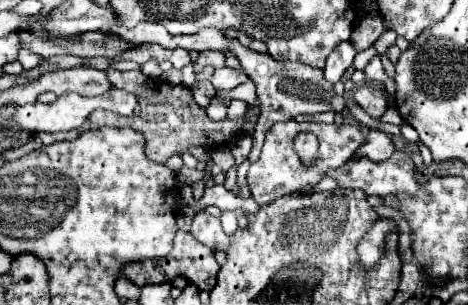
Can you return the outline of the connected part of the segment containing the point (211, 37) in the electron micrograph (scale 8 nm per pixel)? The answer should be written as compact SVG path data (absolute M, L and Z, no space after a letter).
M138 22L134 28L126 28L126 26L114 26L108 34L116 36L116 38L124 38L130 44L142 44L142 42L154 42L160 44L164 48L186 48L186 50L196 50L196 52L206 52L206 50L218 50L218 52L232 52L242 70L246 72L246 76L256 84L256 94L258 94L258 102L260 102L260 114L258 114L258 122L254 128L254 146L250 152L250 162L254 162L260 156L262 150L262 142L264 142L264 134L268 132L268 128L276 122L282 120L290 120L296 118L300 114L316 114L316 112L342 112L346 108L346 98L336 94L332 88L328 88L328 82L322 76L322 70L314 70L308 64L302 62L276 62L270 54L260 54L254 50L246 50L244 46L240 46L238 40L230 40L226 38L220 30L216 28L204 28L200 32L196 32L194 36L172 36L168 34L168 30L162 24L156 22Z

